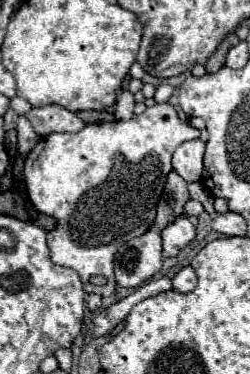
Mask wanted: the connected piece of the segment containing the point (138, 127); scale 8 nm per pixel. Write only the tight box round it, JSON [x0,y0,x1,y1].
[24,104,200,296]

